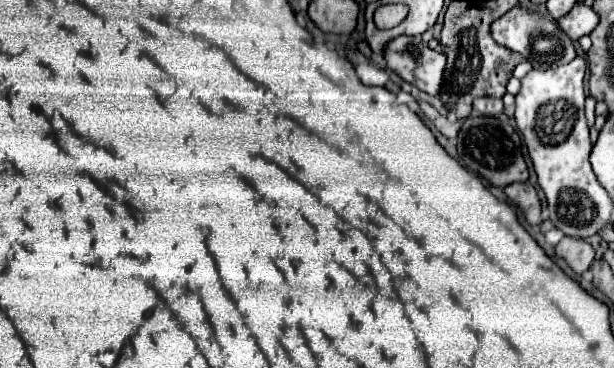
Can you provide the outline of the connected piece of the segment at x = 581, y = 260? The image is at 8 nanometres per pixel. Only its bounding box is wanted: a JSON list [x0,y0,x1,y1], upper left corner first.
[556,236,594,274]

